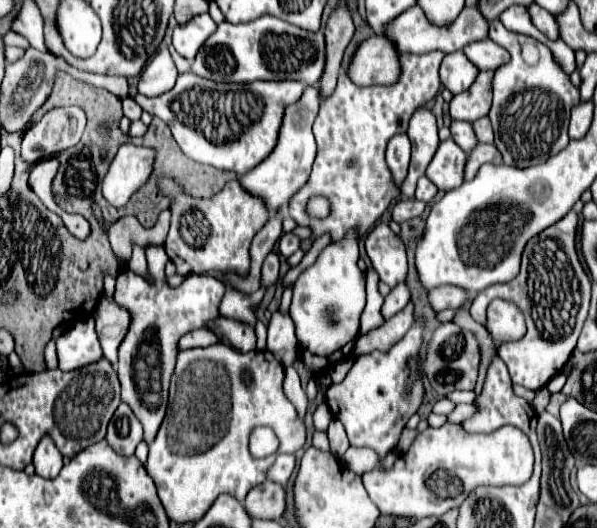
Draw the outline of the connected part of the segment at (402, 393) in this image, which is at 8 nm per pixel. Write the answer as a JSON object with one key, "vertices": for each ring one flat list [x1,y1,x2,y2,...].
{"vertices":[[418,317,418,321,414,321,412,329,400,343,396,343,396,347,390,347,388,351,372,351,372,355,358,357,346,379,342,383,330,385,326,391,326,403,332,409,336,407,334,415,346,427,352,447,370,447,378,453,380,459,384,459,390,451,396,449,408,419,418,413,424,401,424,383,420,373,412,375,408,359,420,357,424,345,424,327,426,321]]}

